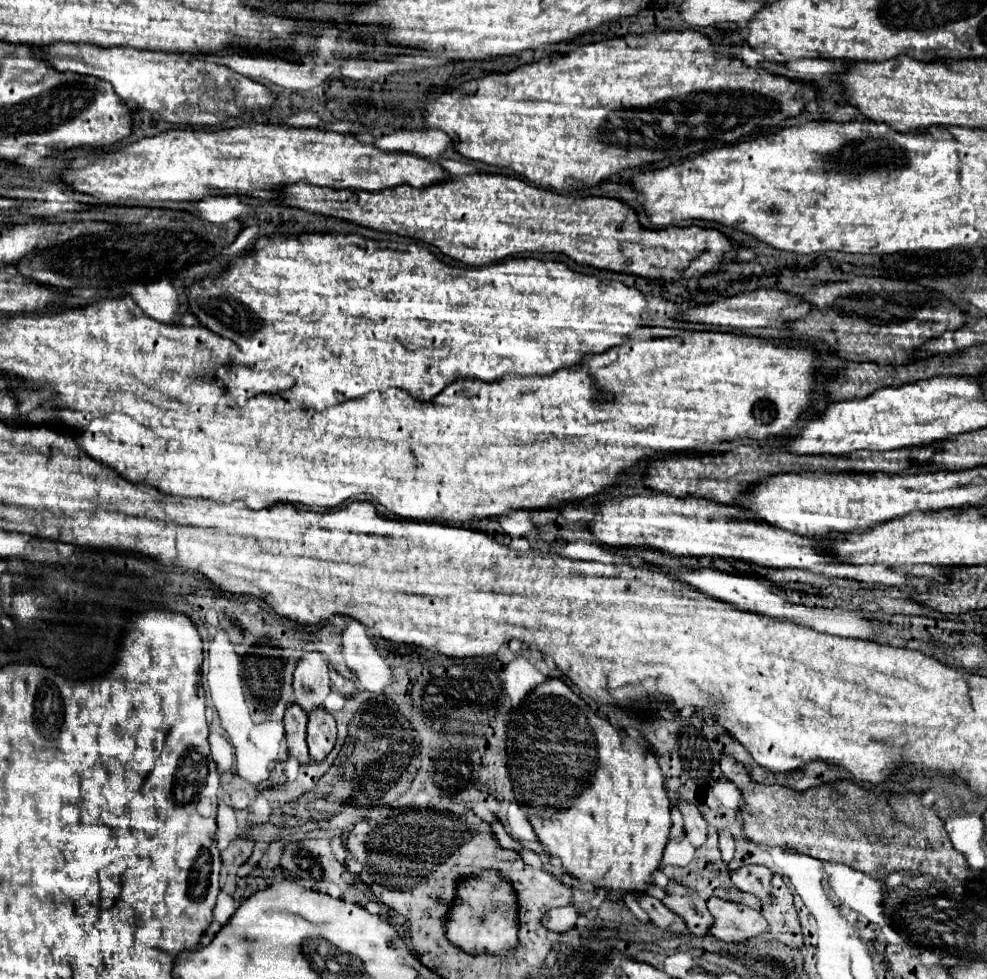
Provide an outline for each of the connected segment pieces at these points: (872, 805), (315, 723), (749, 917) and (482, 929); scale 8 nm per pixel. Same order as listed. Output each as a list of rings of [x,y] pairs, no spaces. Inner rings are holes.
[[[722,755],[720,769],[742,791],[744,833],[758,845],[794,849],[820,861],[844,863],[880,881],[896,871],[930,875],[948,887],[968,879],[964,855],[952,847],[942,819],[934,809],[922,805],[920,795],[872,795],[852,781],[812,787],[804,793],[780,785],[758,785],[728,755]]]
[[[326,709],[310,715],[306,739],[310,747],[310,759],[314,763],[322,763],[336,743],[336,721]]]
[[[710,897],[708,909],[716,919],[710,933],[720,941],[736,943],[736,941],[744,941],[744,939],[750,939],[754,935],[762,935],[768,931],[766,919],[758,911],[746,905]]]
[[[488,871],[488,875],[480,875],[480,879],[464,879],[458,883],[458,895],[452,903],[452,911],[448,917],[448,939],[464,949],[464,951],[492,951],[504,953],[516,949],[518,943],[518,919],[516,919],[516,893],[496,875],[496,871]]]

